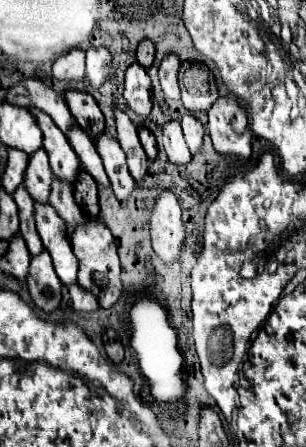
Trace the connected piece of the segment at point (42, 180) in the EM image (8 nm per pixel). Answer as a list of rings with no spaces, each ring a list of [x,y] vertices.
[[[39,150],[39,152],[35,152],[35,156],[29,158],[25,188],[33,200],[37,200],[41,204],[49,204],[51,184],[53,184],[53,172],[49,168],[47,154],[45,154],[45,150]]]

